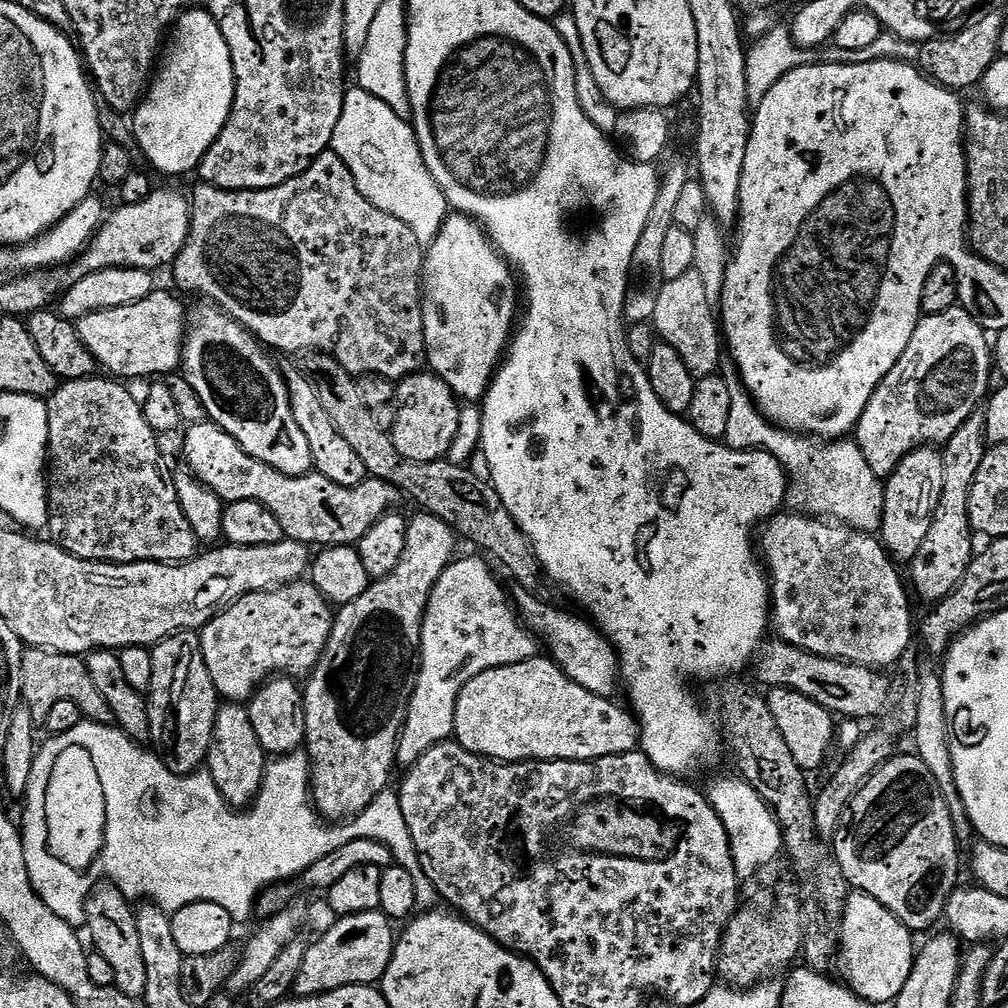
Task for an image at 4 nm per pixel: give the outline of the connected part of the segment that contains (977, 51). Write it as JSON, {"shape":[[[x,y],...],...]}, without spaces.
{"shape":[[[988,12],[985,16],[977,15],[976,24],[961,27],[960,31],[950,35],[941,36],[939,40],[928,40],[925,44],[920,45],[920,59],[918,67],[928,79],[936,84],[941,84],[944,88],[949,88],[951,92],[963,93],[963,88],[972,88],[983,81],[986,70],[1000,56],[1000,39],[1002,38],[1002,26],[1006,22],[1006,16],[1000,12]]]}

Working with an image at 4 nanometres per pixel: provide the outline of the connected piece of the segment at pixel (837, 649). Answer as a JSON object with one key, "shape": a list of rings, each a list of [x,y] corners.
{"shape":[[[777,514],[772,517],[771,520],[767,521],[763,525],[762,531],[764,533],[759,533],[758,536],[758,552],[759,555],[762,557],[762,564],[763,567],[766,569],[766,575],[770,581],[770,624],[771,627],[774,629],[775,635],[779,637],[781,640],[785,640],[787,644],[793,644],[794,646],[798,646],[802,650],[806,650],[810,654],[814,654],[815,656],[821,656],[822,658],[826,658],[827,660],[842,660],[845,664],[857,664],[862,668],[873,668],[875,670],[888,670],[895,665],[904,654],[913,647],[912,643],[912,634],[914,638],[914,626],[912,630],[912,612],[908,609],[908,596],[910,600],[909,591],[906,589],[906,584],[900,581],[900,576],[896,573],[897,565],[894,563],[891,556],[889,556],[888,551],[883,546],[883,543],[875,535],[869,534],[867,532],[856,532],[853,528],[847,526],[841,526],[839,523],[836,522],[825,522],[823,519],[820,518],[813,518],[810,516],[806,516],[803,514],[787,514],[788,516],[784,516],[785,514]]]}

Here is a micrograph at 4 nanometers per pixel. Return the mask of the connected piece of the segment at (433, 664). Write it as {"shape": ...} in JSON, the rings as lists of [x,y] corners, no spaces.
{"shape":[[[476,556],[453,559],[428,599],[424,621],[420,623],[416,685],[396,744],[397,765],[418,762],[426,750],[453,735],[458,694],[462,694],[470,678],[478,678],[486,670],[537,659],[536,637],[518,619],[513,605],[504,601],[504,588],[488,569],[489,561]]]}

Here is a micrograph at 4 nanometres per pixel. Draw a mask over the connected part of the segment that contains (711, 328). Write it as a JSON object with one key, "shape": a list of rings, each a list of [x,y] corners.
{"shape":[[[690,271],[682,274],[682,278],[665,280],[659,285],[651,323],[657,337],[678,352],[678,358],[682,358],[692,377],[701,380],[717,375],[722,359],[722,328],[717,313],[706,302],[706,289],[699,274]]]}

